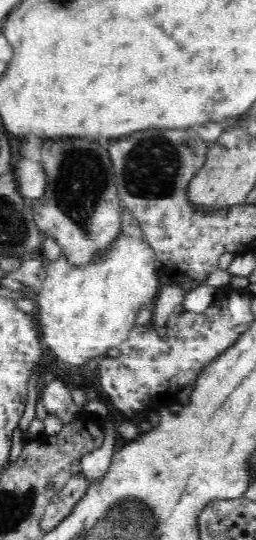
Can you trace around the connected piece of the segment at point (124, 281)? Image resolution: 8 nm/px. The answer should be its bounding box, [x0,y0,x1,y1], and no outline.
[38,210,160,383]

